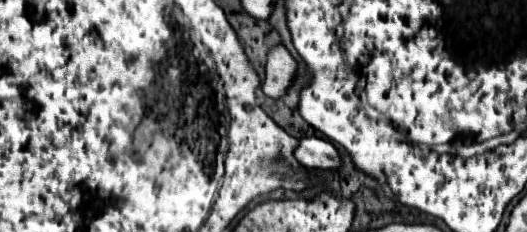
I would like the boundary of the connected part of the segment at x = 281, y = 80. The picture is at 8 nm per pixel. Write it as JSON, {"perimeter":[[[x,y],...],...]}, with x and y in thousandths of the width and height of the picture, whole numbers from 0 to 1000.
{"perimeter":[[[520,194],[509,211],[501,297],[505,297],[505,332],[497,358],[497,392],[501,409],[528,427],[558,332],[562,263],[554,254],[554,237],[539,194]]]}

